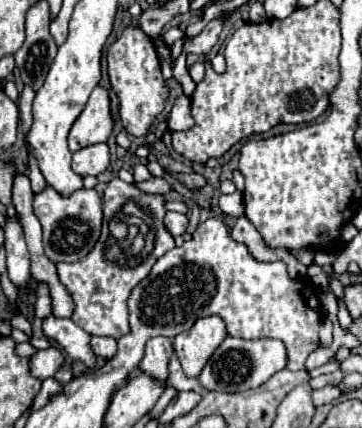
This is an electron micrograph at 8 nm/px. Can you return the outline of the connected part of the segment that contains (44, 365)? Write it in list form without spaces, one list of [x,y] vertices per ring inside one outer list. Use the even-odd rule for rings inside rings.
[[[47,348],[47,350],[39,350],[33,358],[31,358],[31,374],[39,380],[51,378],[55,376],[55,372],[59,370],[59,366],[63,364],[63,354],[59,348]]]

